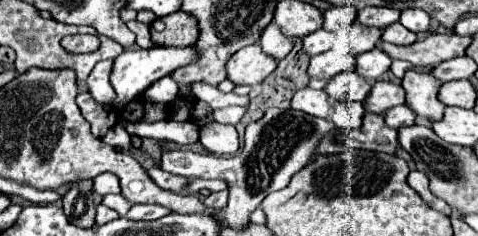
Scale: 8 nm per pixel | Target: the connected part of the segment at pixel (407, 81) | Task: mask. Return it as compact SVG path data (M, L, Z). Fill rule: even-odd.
M408 71L402 79L402 87L406 91L406 105L428 121L440 121L444 117L444 103L438 99L440 81L432 75L420 75Z

